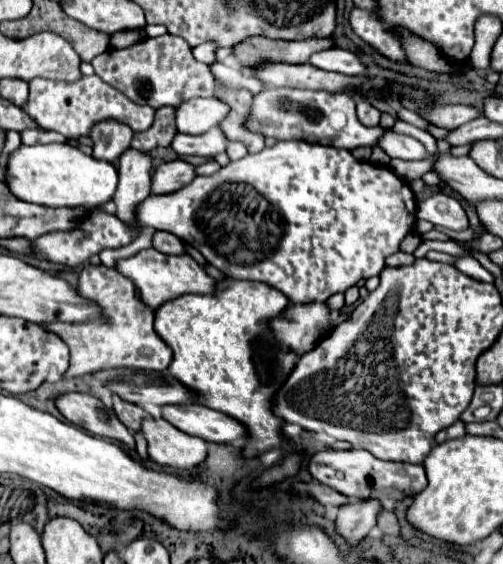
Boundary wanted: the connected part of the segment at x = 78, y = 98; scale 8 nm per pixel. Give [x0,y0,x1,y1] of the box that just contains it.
[21,75,155,139]

